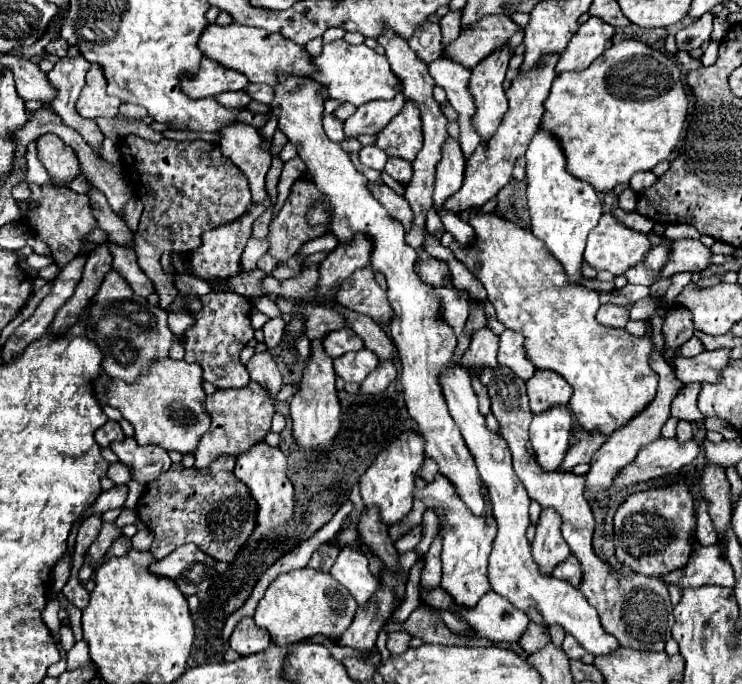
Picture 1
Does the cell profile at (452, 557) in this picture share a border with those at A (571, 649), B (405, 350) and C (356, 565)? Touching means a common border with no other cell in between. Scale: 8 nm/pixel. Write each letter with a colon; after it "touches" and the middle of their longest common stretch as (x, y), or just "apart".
A: apart
B: touches (462, 501)
C: apart

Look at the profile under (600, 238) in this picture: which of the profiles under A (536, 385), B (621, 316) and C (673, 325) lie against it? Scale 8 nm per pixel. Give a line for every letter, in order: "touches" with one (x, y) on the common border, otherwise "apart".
A: apart
B: apart
C: apart

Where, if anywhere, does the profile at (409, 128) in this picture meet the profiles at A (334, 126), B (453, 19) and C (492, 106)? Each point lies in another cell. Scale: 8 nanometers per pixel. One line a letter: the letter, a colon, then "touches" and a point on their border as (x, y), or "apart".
A: apart
B: apart
C: apart

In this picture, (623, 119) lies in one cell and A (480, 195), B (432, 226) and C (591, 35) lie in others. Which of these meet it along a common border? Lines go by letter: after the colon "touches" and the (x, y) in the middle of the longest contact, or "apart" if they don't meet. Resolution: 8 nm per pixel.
A: touches (545, 100)
B: apart
C: touches (589, 64)

